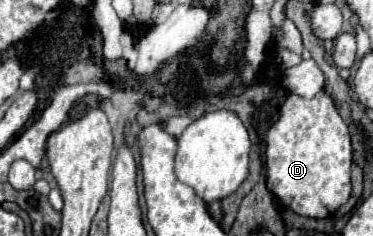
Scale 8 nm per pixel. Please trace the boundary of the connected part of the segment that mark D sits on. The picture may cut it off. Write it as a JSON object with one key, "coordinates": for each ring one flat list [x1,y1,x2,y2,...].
{"coordinates":[[325,91,311,99,291,93,281,105,279,119,267,131,267,189,297,215,327,219,351,195,351,163,351,133,333,97]]}

